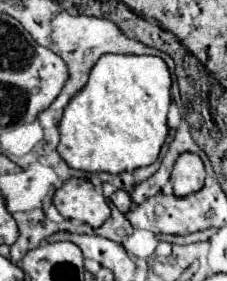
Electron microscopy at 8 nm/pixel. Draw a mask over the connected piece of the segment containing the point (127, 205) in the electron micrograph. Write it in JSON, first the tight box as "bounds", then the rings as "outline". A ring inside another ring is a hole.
{"bounds":[110,190,132,214],"outline":[[[118,190],[110,200],[112,200],[112,204],[114,204],[122,214],[128,214],[128,210],[132,208],[132,198],[130,198],[130,194],[124,192],[124,190]]]}

